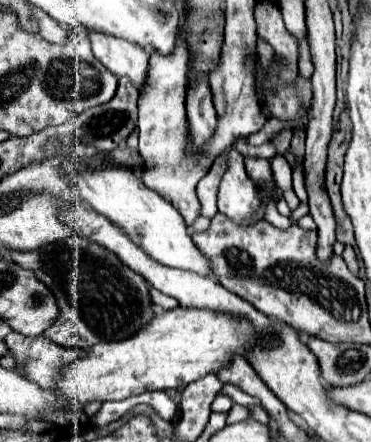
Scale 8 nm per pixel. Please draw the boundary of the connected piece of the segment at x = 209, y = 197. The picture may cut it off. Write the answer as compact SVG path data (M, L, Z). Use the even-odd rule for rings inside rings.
M220 156L216 158L214 166L210 168L210 172L198 182L198 200L200 200L200 206L202 206L202 216L206 218L212 218L218 208L216 208L216 184L220 184L220 164L218 164Z

